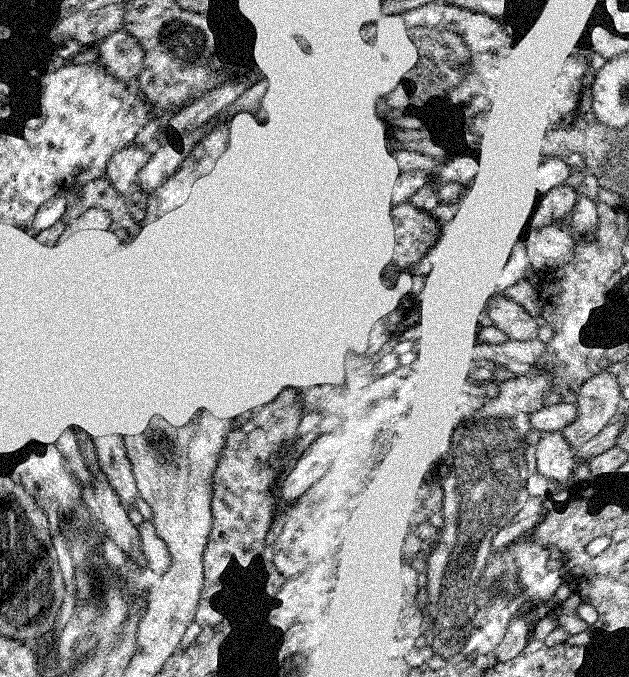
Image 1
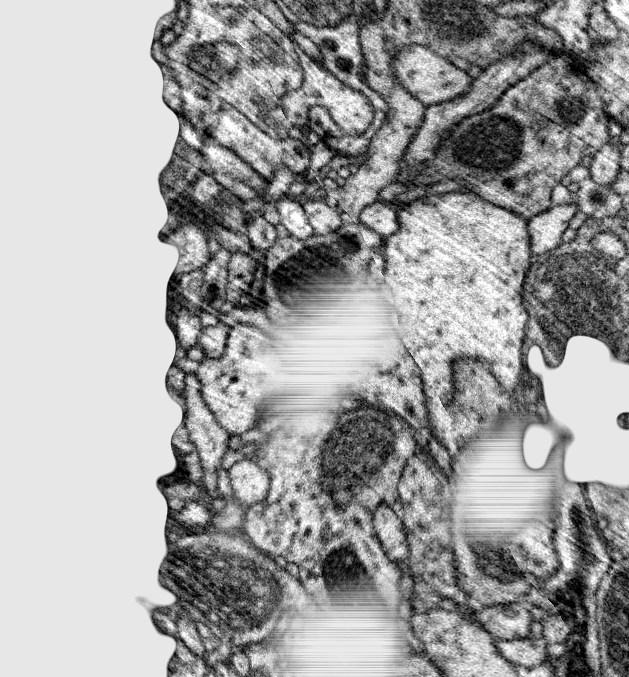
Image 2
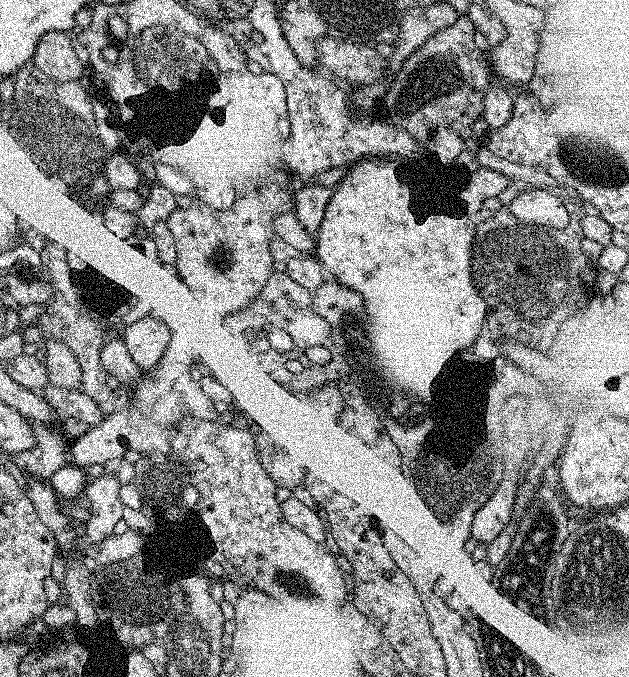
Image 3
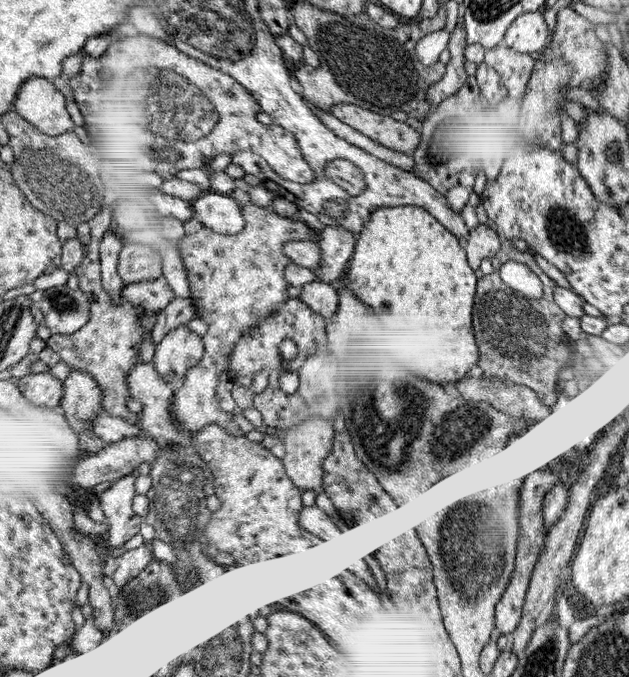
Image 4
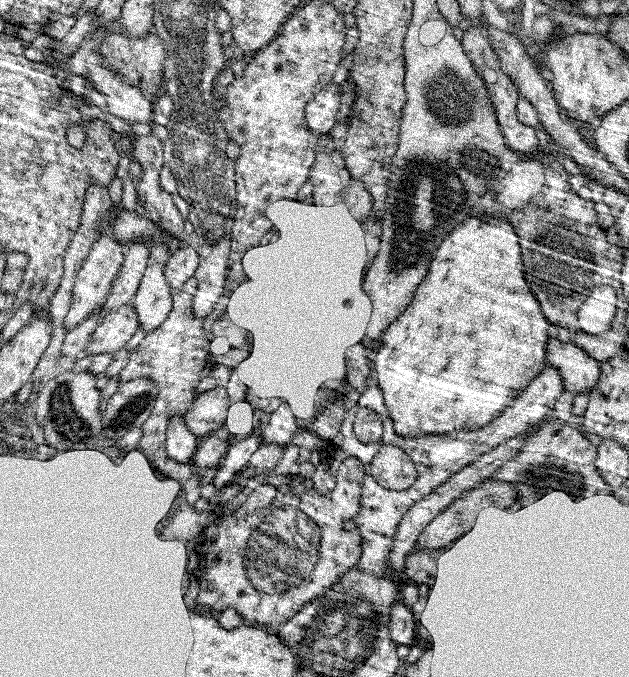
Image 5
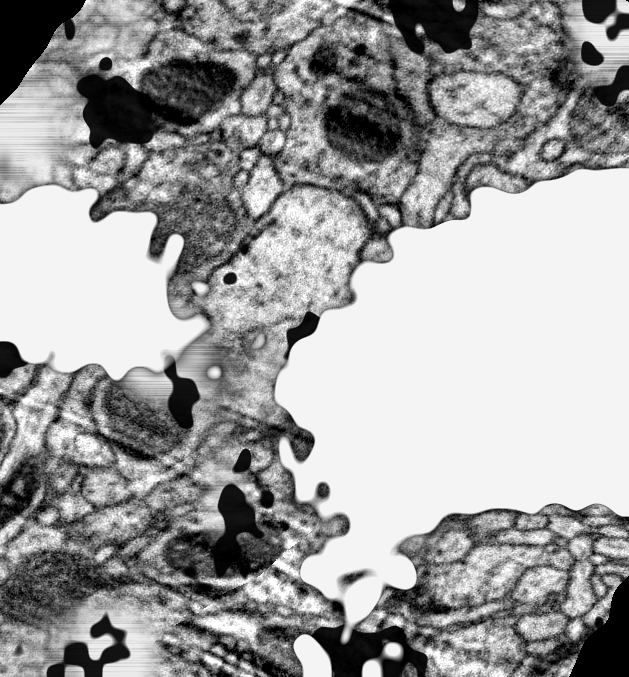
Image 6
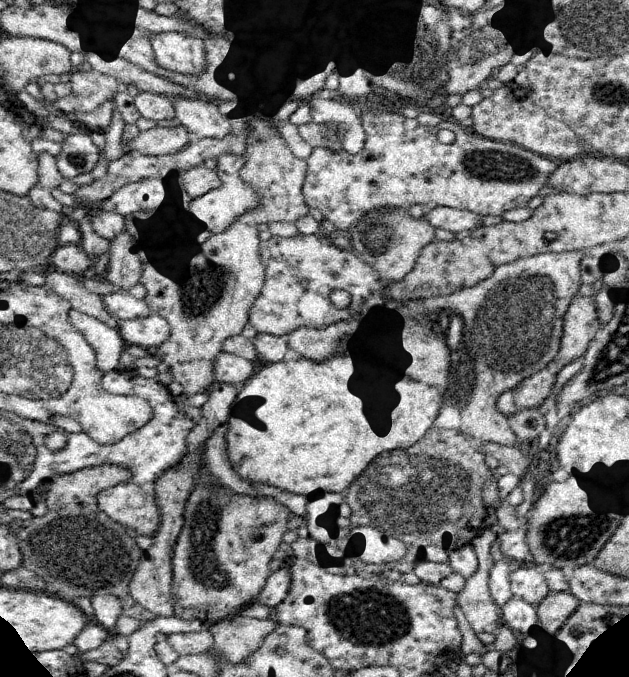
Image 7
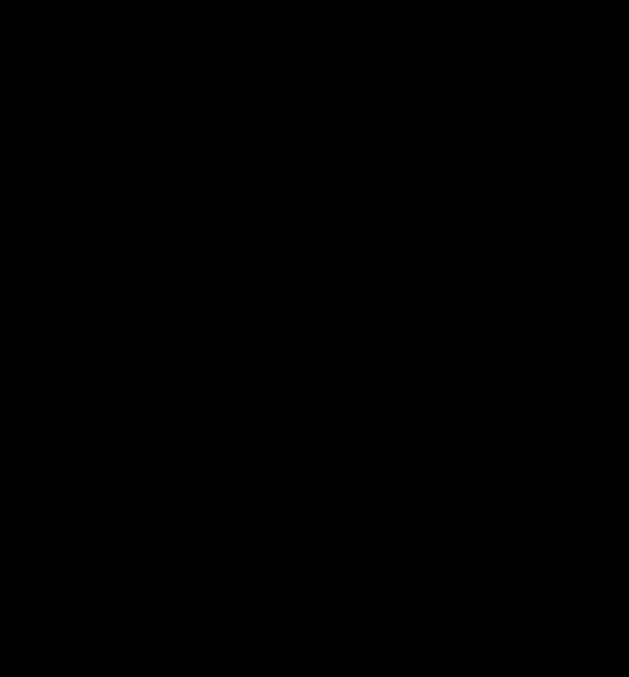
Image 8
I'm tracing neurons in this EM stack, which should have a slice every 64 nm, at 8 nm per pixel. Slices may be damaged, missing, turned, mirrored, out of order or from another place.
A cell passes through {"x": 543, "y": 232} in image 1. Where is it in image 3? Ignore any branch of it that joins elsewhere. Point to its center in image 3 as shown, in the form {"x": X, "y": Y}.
{"x": 118, "y": 225}

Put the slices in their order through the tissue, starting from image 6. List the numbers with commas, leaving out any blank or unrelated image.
6, 2, 7, 3, 4, 5, 1

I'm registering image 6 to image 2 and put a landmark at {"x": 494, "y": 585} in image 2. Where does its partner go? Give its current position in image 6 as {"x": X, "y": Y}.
{"x": 132, "y": 464}

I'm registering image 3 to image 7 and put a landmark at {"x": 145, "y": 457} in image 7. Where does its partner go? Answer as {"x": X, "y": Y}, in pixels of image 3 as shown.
{"x": 315, "y": 104}

